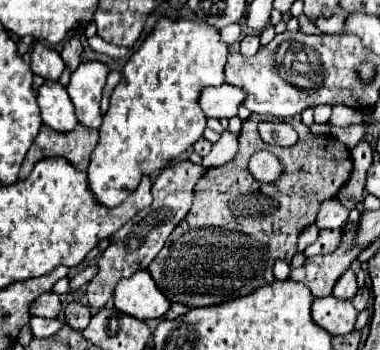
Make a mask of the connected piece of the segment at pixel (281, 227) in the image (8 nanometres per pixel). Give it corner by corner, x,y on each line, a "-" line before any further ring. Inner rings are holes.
251,114
251,118
243,122
243,128
239,134
239,152
235,160
231,160
225,166
209,168
201,176
201,180
195,186
195,198
193,198
193,206
189,214
179,222
177,230
173,230
173,234
169,236
169,242
165,242
157,258
149,264
149,274
153,276
157,288
171,302
181,302
189,308
223,304
227,302
227,298
241,298
261,286
271,284
275,280
273,264
277,260
285,260
287,264
291,262
291,258
297,254
299,234
307,226
315,224
321,202
333,198
339,192
339,188
351,176
351,170
353,170
353,164
351,164
349,150
333,136
321,136
321,138
313,136
303,126
301,116
291,120
291,118
273,118
273,116
267,118
267,116
-
263,120
291,124
295,132
299,134
299,142
291,148
279,148
279,146
265,144
257,132
257,124
-
259,148
273,152
285,164
285,172
279,182
261,184
249,176
249,170
247,170
249,156
253,156

